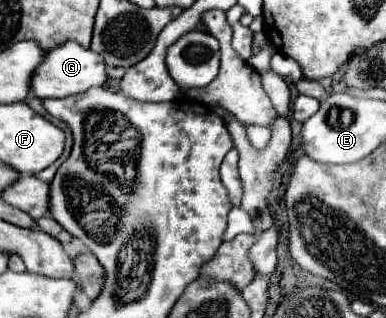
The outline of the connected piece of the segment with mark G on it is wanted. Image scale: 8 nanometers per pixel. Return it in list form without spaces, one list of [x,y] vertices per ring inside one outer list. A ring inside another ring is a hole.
[[[69,40],[45,54],[41,66],[37,66],[35,72],[31,74],[29,84],[31,84],[31,94],[37,98],[65,98],[69,94],[79,94],[93,86],[101,86],[105,80],[107,76],[103,58],[99,54],[93,54],[93,50],[87,50],[77,42]]]

